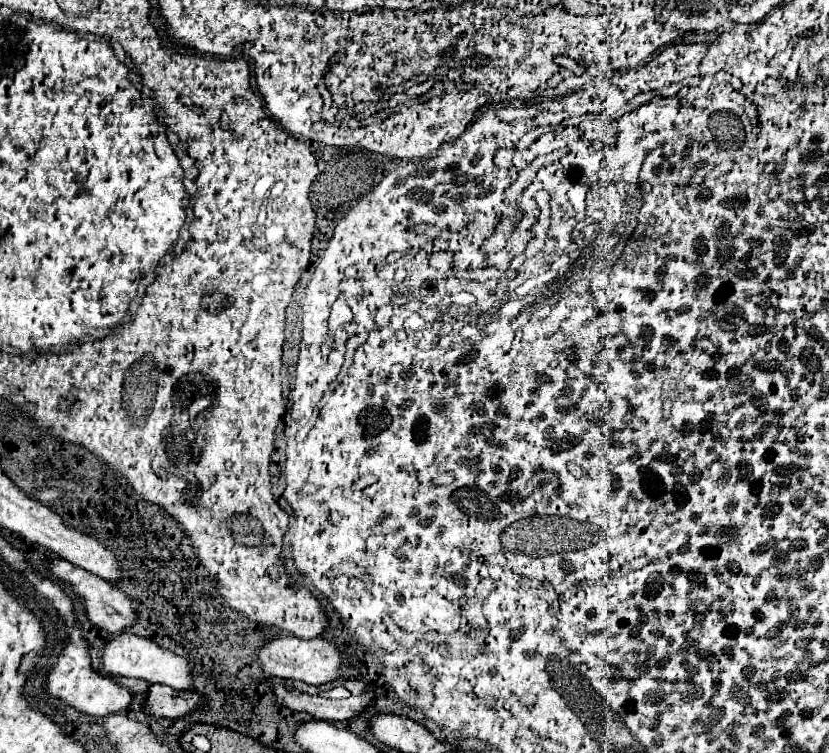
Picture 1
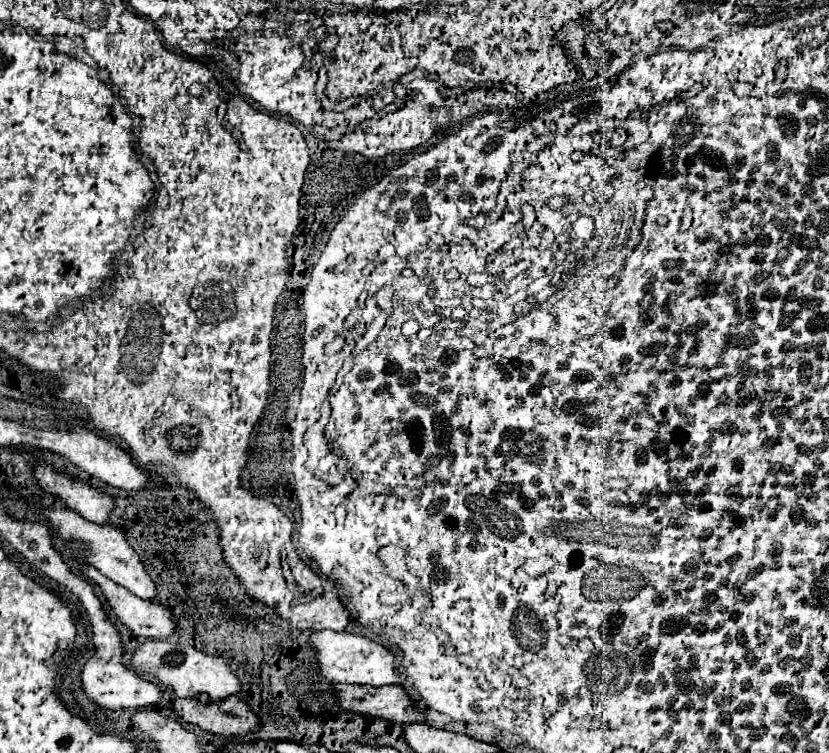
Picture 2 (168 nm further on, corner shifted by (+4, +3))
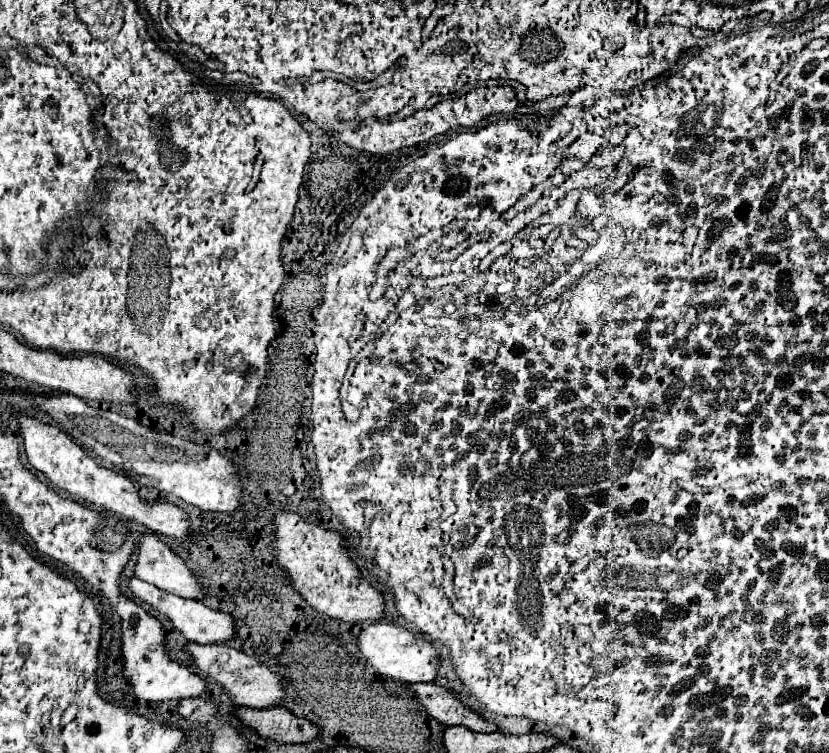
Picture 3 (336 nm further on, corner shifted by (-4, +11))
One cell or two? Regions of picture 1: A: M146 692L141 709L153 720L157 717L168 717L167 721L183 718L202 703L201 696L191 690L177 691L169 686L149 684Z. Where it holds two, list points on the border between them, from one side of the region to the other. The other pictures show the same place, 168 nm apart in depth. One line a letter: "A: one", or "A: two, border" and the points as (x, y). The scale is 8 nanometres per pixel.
A: one

